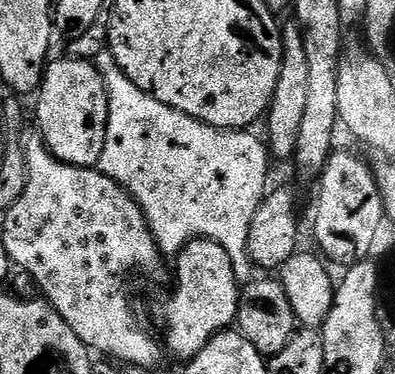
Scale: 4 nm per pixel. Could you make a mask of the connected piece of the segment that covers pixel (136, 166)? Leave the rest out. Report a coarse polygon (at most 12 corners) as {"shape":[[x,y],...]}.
{"shape":[[110,50],[99,171],[165,257],[250,268],[270,153],[130,82]]}

